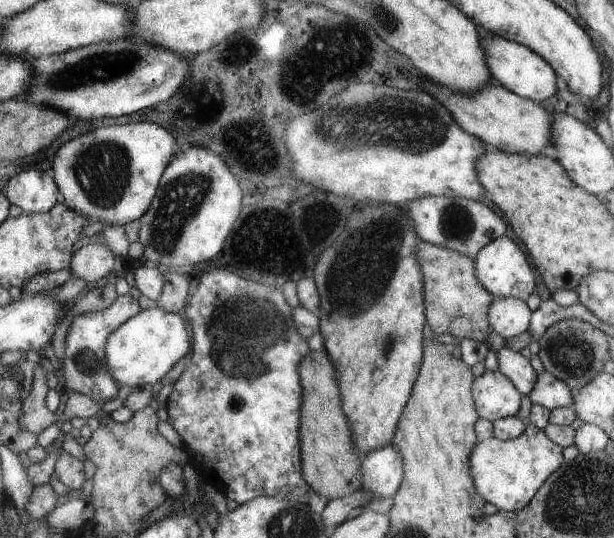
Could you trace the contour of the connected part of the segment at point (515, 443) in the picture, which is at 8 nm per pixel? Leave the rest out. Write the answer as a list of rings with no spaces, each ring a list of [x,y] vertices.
[[[532,424],[511,440],[499,440],[493,435],[476,443],[469,454],[470,477],[473,478],[474,487],[485,503],[504,512],[525,508],[544,482],[563,465],[562,449]]]

